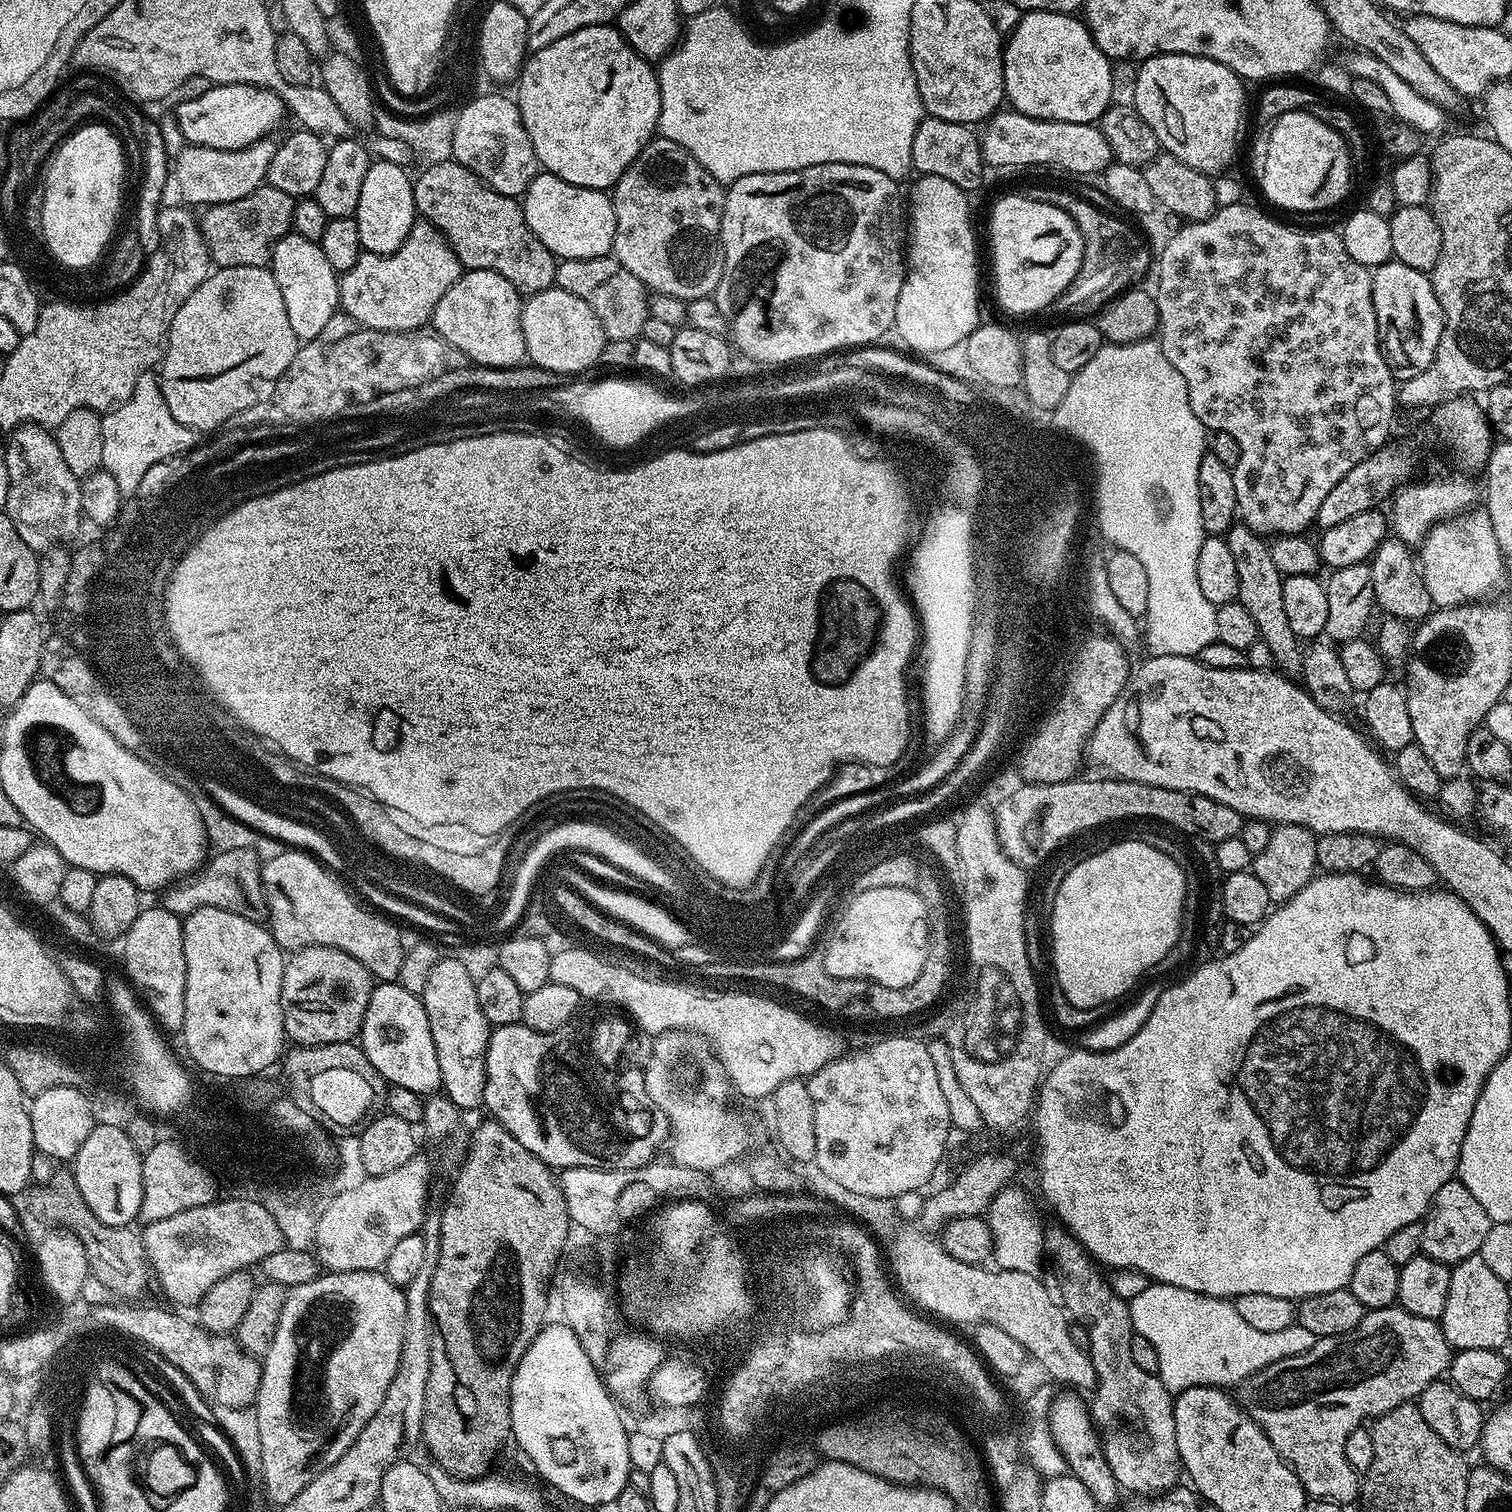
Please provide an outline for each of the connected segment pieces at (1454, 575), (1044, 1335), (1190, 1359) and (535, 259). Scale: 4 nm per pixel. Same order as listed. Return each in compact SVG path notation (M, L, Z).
M1469 510L1435 524L1418 545L1420 577L1426 582L1436 608L1456 608L1469 602L1484 602L1504 580L1504 556L1487 511Z
M932 1236L927 1239L906 1239L899 1255L899 1269L900 1275L894 1278L895 1283L900 1288L904 1287L903 1295L917 1309L952 1326L975 1326L979 1323L998 1326L1006 1330L1010 1338L1022 1342L1025 1353L1031 1359L1033 1356L1044 1367L1045 1374L1049 1376L1045 1377L1049 1381L1057 1385L1064 1384L1060 1386L1067 1386L1072 1390L1095 1389L1096 1371L1087 1347L1072 1337L1072 1332L1068 1329L1069 1317L1058 1303L1057 1297L1048 1293L1041 1277L1031 1277L1006 1269L991 1272L988 1266L967 1265L966 1262L951 1257L941 1241Z
M1155 1282L1149 1283L1148 1288L1146 1290L1142 1290L1142 1294L1138 1294L1138 1298L1134 1298L1130 1301L1128 1309L1132 1315L1133 1333L1137 1336L1141 1336L1142 1338L1147 1338L1147 1340L1153 1344L1154 1350L1158 1354L1158 1375L1160 1377L1160 1381L1166 1386L1166 1390L1173 1394L1185 1392L1187 1388L1193 1388L1199 1384L1207 1384L1214 1388L1224 1388L1225 1386L1229 1386L1228 1384L1239 1386L1244 1383L1246 1378L1250 1378L1258 1370L1262 1370L1266 1366L1270 1366L1274 1362L1278 1362L1287 1356L1302 1354L1306 1350L1310 1350L1310 1346L1314 1346L1318 1339L1314 1334L1308 1336L1310 1330L1303 1328L1299 1322L1286 1326L1286 1330L1273 1330L1270 1334L1266 1330L1257 1330L1255 1326L1249 1326L1245 1320L1241 1318L1238 1314L1235 1303L1229 1302L1227 1299L1219 1296L1203 1296L1197 1292L1182 1290L1178 1286L1170 1286L1169 1284L1158 1284Z
M453 159L429 163L424 169L412 186L417 213L448 239L465 269L494 270L521 294L555 285L557 257L532 233L517 197L498 194Z

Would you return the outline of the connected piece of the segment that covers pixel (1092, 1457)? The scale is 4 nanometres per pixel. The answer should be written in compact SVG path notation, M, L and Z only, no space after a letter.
M1064 1390L1055 1397L1047 1417L1047 1425L1058 1450L1063 1454L1067 1464L1067 1471L1078 1478L1094 1494L1094 1502L1098 1506L1112 1504L1116 1495L1122 1492L1114 1478L1114 1470L1110 1462L1102 1454L1100 1437L1096 1435L1096 1426L1092 1422L1092 1413L1085 1397L1072 1390Z

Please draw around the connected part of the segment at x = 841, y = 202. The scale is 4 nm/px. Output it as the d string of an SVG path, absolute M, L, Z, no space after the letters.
M815 164L815 165L814 165L814 166L806 166L806 167L805 167L805 168L799 168L799 169L798 169L798 170L790 170L790 171L789 171L789 172L759 172L759 173L758 173L758 174L746 174L746 178L738 178L738 179L737 179L737 180L736 180L736 181L734 181L734 182L733 182L733 183L732 183L732 184L730 184L730 185L727 185L727 188L726 188L726 195L725 195L725 197L724 197L724 213L723 213L723 214L722 214L722 226L721 226L721 227L720 227L720 245L721 245L721 246L722 246L722 247L723 247L723 248L724 248L724 269L723 269L723 270L722 270L722 278L721 278L721 279L720 279L720 281L719 281L719 282L718 282L718 286L717 286L717 287L716 287L716 291L715 291L715 293L714 293L714 299L715 299L715 301L716 301L716 305L717 305L717 306L718 306L718 310L722 310L722 318L723 318L723 319L724 319L724 323L725 323L725 325L726 325L726 332L727 332L727 335L728 335L728 336L729 336L729 337L730 337L730 340L731 340L731 343L732 343L732 344L733 344L733 345L734 345L734 348L735 348L735 351L736 351L736 352L737 352L737 353L739 353L739 355L740 355L740 352L741 352L741 354L742 354L742 355L744 355L744 356L749 356L749 358L750 358L750 359L752 359L752 360L757 360L757 362L758 362L758 363L760 363L760 364L782 364L782 365L778 365L778 366L792 366L792 365L795 365L795 364L796 364L796 363L794 363L794 362L795 362L795 360L802 360L802 361L800 361L800 362L808 362L808 361L811 361L811 360L812 360L812 359L813 359L813 358L817 358L817 357L821 357L821 356L826 356L826 355L827 355L827 354L828 354L828 353L839 353L839 352L840 352L840 351L841 351L841 350L851 350L851 349L858 349L858 348L860 348L860 347L861 347L861 346L872 346L872 345L875 345L875 344L876 344L876 343L877 343L877 341L879 341L879 340L876 340L876 339L878 339L878 338L879 338L879 336L884 336L884 335L886 335L886 334L887 334L887 332L890 332L890 329L891 329L891 328L892 328L892 327L893 327L893 325L895 325L895 322L896 322L896 311L897 311L897 310L898 310L898 294L902 294L902 282L903 282L903 281L904 281L904 273L905 273L905 271L906 271L906 200L905 200L905 197L904 197L904 200L903 200L903 198L902 198L902 197L900 197L900 188L901 188L901 185L900 185L900 184L899 184L899 183L897 183L897 181L894 181L894 180L891 180L891 179L890 179L890 178L889 178L889 177L888 177L888 176L887 176L887 175L886 175L886 174L882 174L882 170L874 170L874 169L873 169L873 168L871 168L871 167L870 167L870 166L858 166L858 165L857 165L857 164Z

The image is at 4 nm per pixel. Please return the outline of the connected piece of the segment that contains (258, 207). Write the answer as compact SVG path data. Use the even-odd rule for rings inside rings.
M261 186L238 202L209 204L199 213L200 233L208 247L211 263L216 268L234 266L265 267L271 261L272 247L292 232L292 219L297 197L282 194L282 190Z

